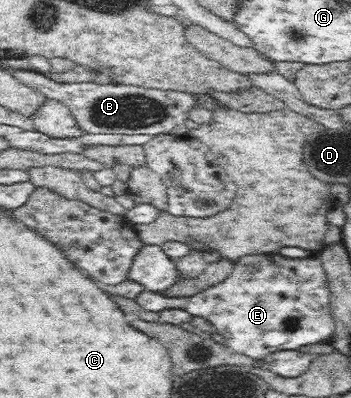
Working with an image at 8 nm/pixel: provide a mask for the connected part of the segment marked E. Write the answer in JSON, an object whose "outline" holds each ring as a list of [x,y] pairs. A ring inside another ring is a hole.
{"outline":[[[258,254],[258,255],[248,255],[244,256],[244,258],[238,259],[233,263],[233,269],[230,274],[220,282],[209,286],[202,290],[202,292],[198,292],[194,296],[190,296],[188,298],[164,298],[160,296],[159,293],[152,292],[144,292],[135,298],[135,301],[138,303],[140,308],[144,308],[144,310],[148,310],[150,312],[156,312],[157,310],[167,309],[167,308],[177,308],[178,310],[183,310],[187,312],[190,317],[202,317],[208,324],[210,324],[211,328],[215,330],[215,333],[218,336],[222,336],[224,338],[224,346],[227,349],[230,349],[232,353],[244,355],[247,358],[252,359],[252,361],[261,362],[264,358],[271,353],[278,352],[280,350],[297,350],[298,347],[302,345],[315,343],[318,341],[324,341],[328,339],[333,333],[334,321],[333,318],[329,314],[329,298],[330,293],[327,289],[327,282],[325,279],[325,274],[323,273],[320,261],[316,257],[304,258],[300,260],[290,260],[289,258],[284,258],[278,254]]]}

